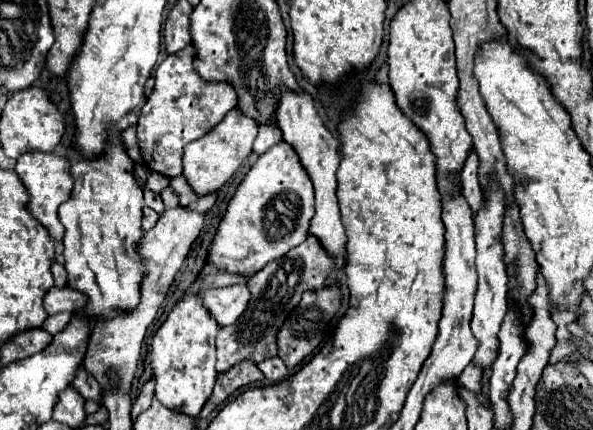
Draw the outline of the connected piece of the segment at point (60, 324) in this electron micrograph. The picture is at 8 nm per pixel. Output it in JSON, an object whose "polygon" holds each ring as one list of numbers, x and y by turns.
{"polygon":[[63,312,63,314,57,314,57,316,49,316,49,318,45,320,43,328,45,328,49,334,57,334,57,332,61,332,61,330,67,326,69,318,71,318,69,312]]}

